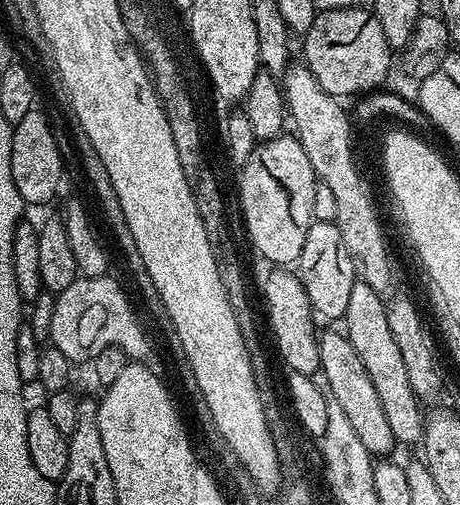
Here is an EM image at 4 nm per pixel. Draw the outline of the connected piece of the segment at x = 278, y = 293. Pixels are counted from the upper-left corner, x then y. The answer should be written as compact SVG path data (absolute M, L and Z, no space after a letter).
M281 268L265 282L265 306L269 309L269 326L273 329L273 338L277 341L277 350L281 358L294 374L316 375L321 369L319 356L319 330L313 327L315 315L307 300L300 277L288 269Z

